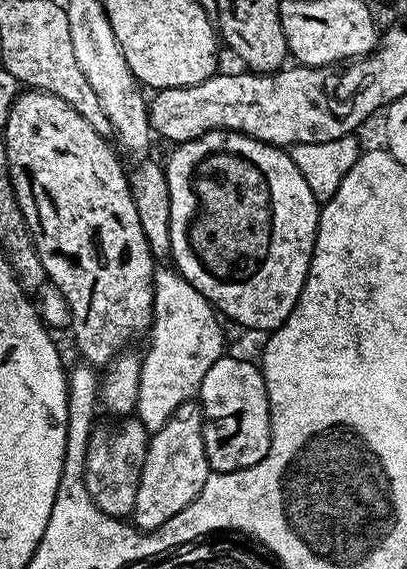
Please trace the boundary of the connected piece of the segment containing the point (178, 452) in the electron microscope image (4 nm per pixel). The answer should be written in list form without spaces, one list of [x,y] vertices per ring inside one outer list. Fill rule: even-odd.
[[[197,401],[182,402],[167,422],[149,435],[149,439],[132,511],[133,525],[141,531],[160,528],[172,520],[176,512],[184,512],[184,508],[200,496],[212,473],[206,427],[201,405]]]

